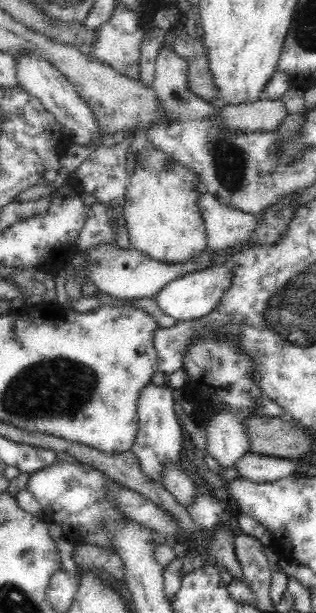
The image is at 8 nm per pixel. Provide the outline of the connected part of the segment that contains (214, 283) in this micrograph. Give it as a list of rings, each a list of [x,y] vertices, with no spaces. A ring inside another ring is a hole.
[[[230,263],[211,265],[173,279],[164,285],[153,298],[157,306],[172,320],[176,320],[176,323],[198,320],[199,317],[209,314],[211,309],[214,309],[215,305],[222,300],[223,293],[231,287],[232,276],[235,276],[235,270],[231,268]]]

